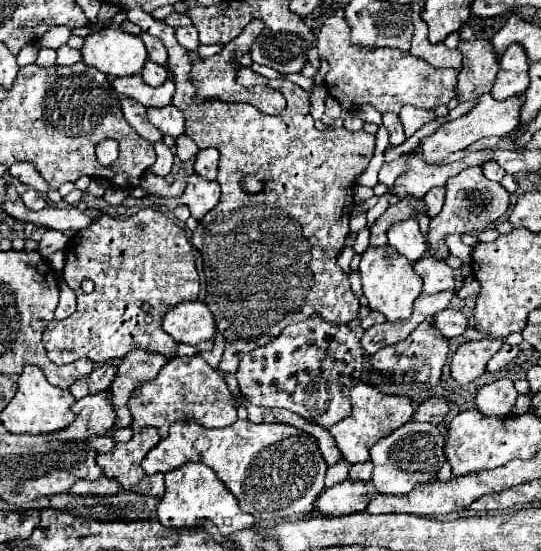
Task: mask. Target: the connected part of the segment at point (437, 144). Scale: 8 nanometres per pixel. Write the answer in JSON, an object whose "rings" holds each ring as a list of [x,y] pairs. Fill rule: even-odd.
{"rings":[[[481,94],[475,100],[475,106],[467,114],[463,114],[461,118],[457,118],[453,122],[447,122],[441,128],[437,128],[437,132],[431,134],[429,138],[425,138],[421,142],[421,146],[418,146],[413,152],[422,153],[427,164],[435,164],[435,162],[447,158],[451,152],[463,150],[463,148],[471,146],[473,142],[477,142],[481,138],[505,136],[505,134],[509,134],[511,130],[515,130],[519,126],[521,108],[523,108],[523,98],[521,96],[513,96],[513,98],[507,98],[505,102],[497,102],[497,100],[491,98],[491,94]]]}

